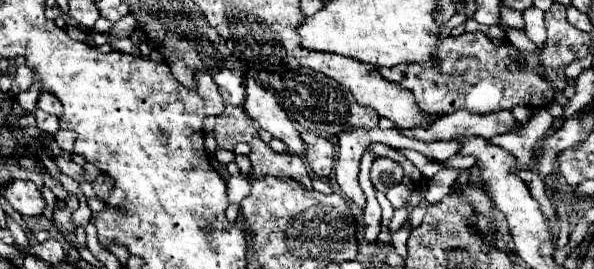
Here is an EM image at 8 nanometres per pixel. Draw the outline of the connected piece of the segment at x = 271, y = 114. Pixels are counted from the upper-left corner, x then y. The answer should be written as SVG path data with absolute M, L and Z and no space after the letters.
M246 76L244 108L248 116L260 124L260 128L268 130L274 138L282 140L288 152L298 156L306 154L308 146L300 138L300 132L296 130L296 124L290 120L288 112L280 106L278 96L272 94L268 86L258 84L252 76Z

